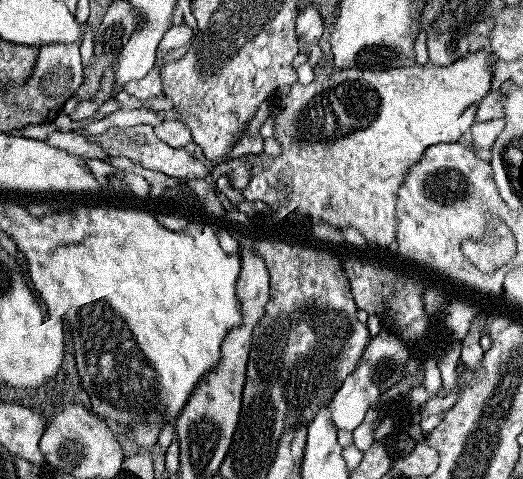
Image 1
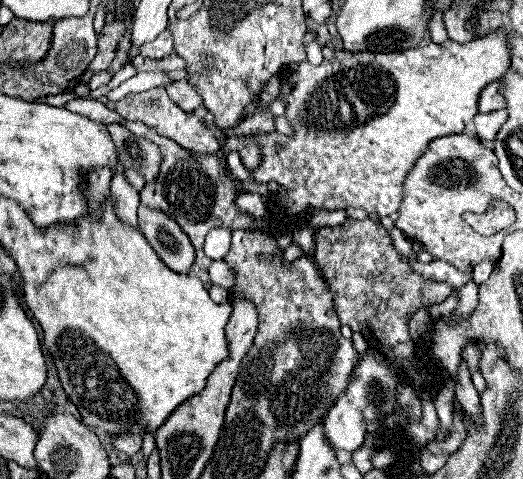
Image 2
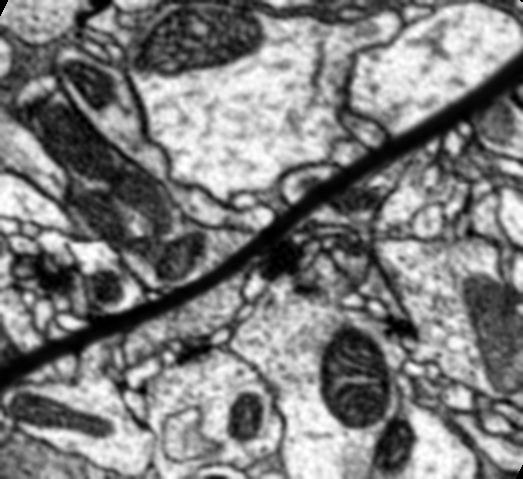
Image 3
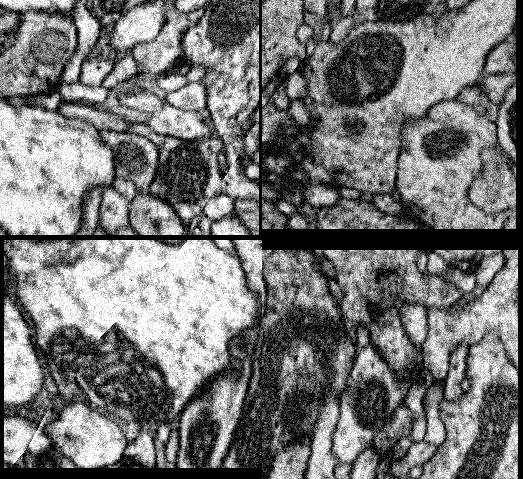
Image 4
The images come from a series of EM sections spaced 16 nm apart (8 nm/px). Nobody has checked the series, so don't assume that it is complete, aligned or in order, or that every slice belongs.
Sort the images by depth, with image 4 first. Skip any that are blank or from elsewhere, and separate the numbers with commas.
4, 3, 1, 2

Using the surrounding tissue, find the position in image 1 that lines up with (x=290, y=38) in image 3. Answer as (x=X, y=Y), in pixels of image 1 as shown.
(x=61, y=283)

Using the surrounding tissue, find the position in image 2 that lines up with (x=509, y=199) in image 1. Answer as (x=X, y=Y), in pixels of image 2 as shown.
(x=512, y=184)

